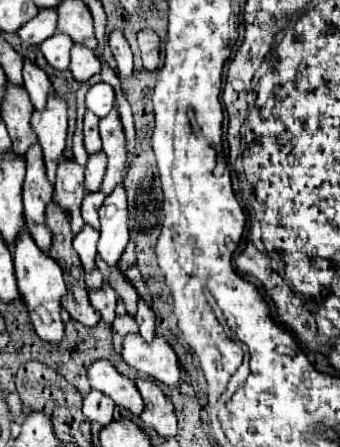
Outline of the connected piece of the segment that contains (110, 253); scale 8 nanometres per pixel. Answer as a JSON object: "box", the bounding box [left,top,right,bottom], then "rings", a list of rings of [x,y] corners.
{"box":[98,183,128,265],"rings":[[[122,183],[104,199],[100,223],[98,253],[108,265],[116,265],[128,243],[128,203]]]}

